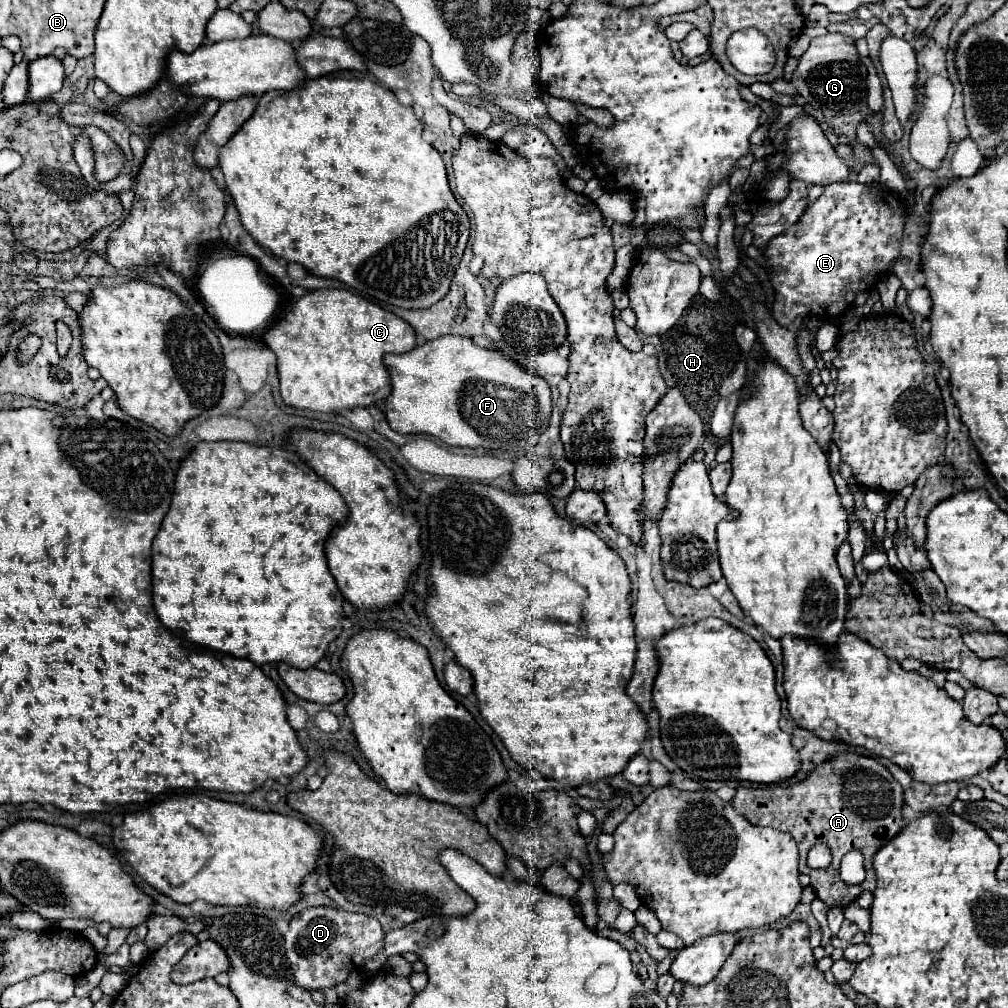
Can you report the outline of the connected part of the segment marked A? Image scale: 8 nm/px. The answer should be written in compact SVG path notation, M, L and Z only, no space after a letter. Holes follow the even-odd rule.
M850 751L832 755L824 763L816 765L802 781L792 785L774 783L738 787L732 805L754 825L768 825L780 831L788 831L794 837L800 849L800 873L810 875L810 885L814 887L814 893L828 907L846 907L864 889L872 891L876 887L872 857L904 827L900 815L900 809L904 805L902 787L876 759ZM816 843L824 843L832 853L832 863L826 869L810 869L806 865L806 855ZM854 849L864 855L866 879L862 885L846 885L840 879L840 859Z

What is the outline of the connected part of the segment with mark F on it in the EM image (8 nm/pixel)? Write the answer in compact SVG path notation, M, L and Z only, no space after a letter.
M446 335L416 345L414 351L402 355L384 355L384 367L392 383L392 391L384 401L384 415L388 425L398 433L426 433L452 447L482 447L520 455L530 451L548 427L552 407L546 381L506 359L500 351L474 345L468 337Z

